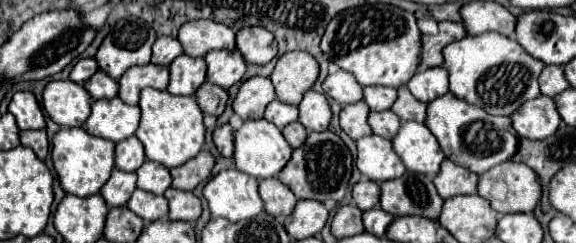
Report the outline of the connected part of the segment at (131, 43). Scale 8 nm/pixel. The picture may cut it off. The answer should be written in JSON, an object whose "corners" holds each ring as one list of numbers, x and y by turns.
{"corners":[[138,18,118,20,100,44,96,60,106,74,118,80,128,68,150,62,156,38,154,28]]}

